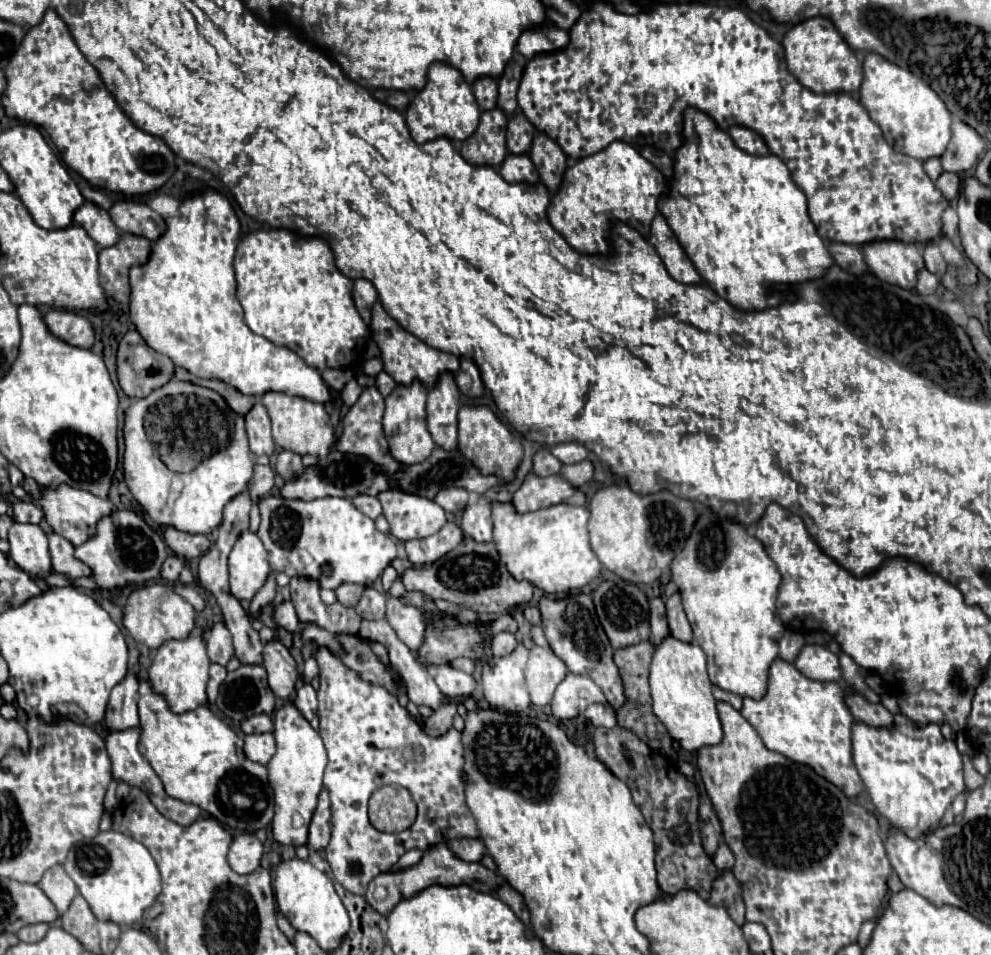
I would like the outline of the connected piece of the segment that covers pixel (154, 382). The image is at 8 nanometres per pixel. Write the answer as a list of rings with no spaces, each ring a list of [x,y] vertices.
[[[139,334],[129,338],[121,338],[117,350],[119,386],[129,398],[145,398],[173,378],[175,364],[167,356],[151,350]]]

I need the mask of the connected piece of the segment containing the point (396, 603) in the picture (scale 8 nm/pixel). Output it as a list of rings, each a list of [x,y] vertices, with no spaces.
[[[387,596],[387,622],[411,650],[421,646],[425,632],[425,616],[421,610],[405,606],[399,598]]]

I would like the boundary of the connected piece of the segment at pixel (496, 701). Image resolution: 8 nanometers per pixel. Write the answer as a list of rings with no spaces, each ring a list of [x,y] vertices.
[[[519,644],[509,656],[493,658],[491,662],[485,664],[485,668],[483,668],[483,694],[485,694],[485,700],[489,702],[491,708],[497,708],[501,712],[521,714],[531,706],[529,692],[525,686],[525,674],[523,674],[527,654],[529,654],[527,648],[523,644]]]

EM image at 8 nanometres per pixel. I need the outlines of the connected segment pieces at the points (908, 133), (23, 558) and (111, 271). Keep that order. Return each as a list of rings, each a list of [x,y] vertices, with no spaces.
[[[867,54],[863,62],[863,82],[859,96],[871,120],[881,126],[887,138],[891,132],[895,150],[919,160],[939,158],[945,152],[951,140],[951,114],[943,100],[909,70],[883,60],[879,54]]]
[[[13,522],[9,528],[9,558],[27,574],[43,574],[51,570],[51,556],[47,550],[47,534],[37,524]]]
[[[121,234],[115,246],[99,250],[99,282],[109,298],[121,304],[129,302],[129,270],[145,264],[151,252],[153,244],[133,234]]]

